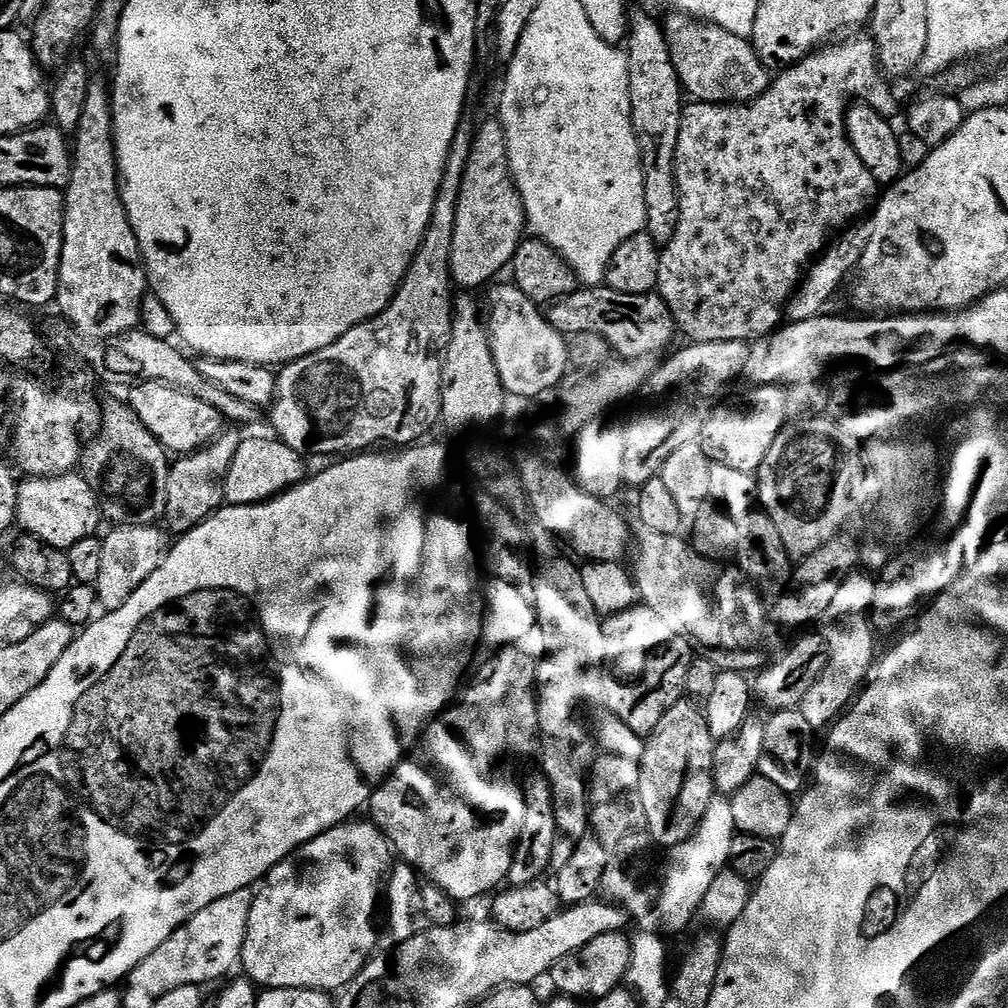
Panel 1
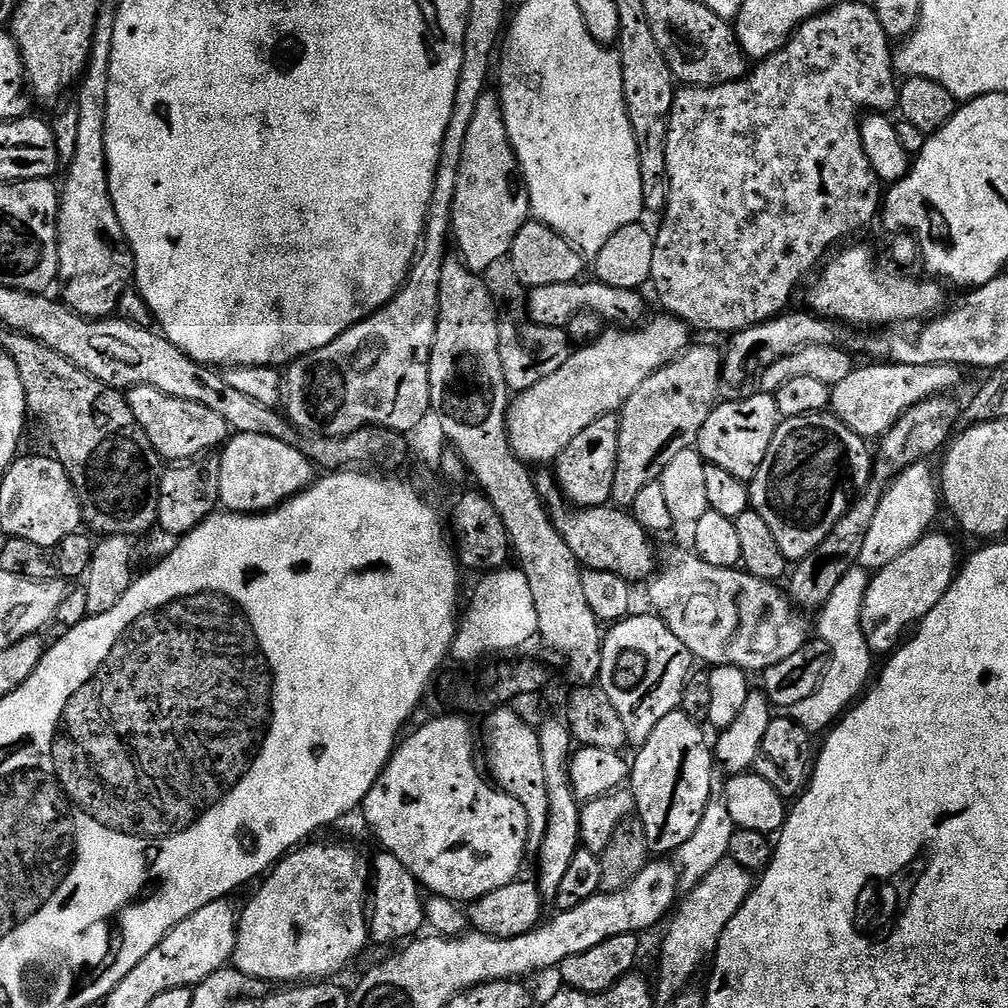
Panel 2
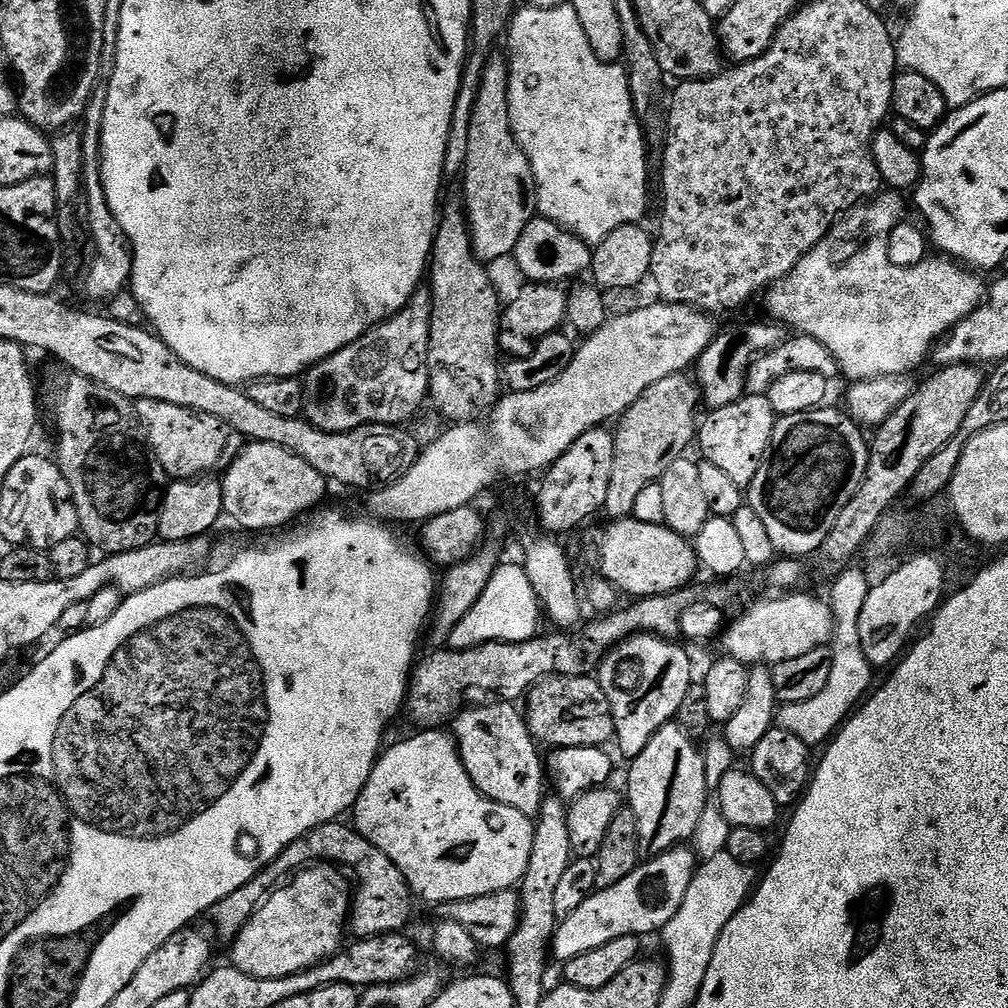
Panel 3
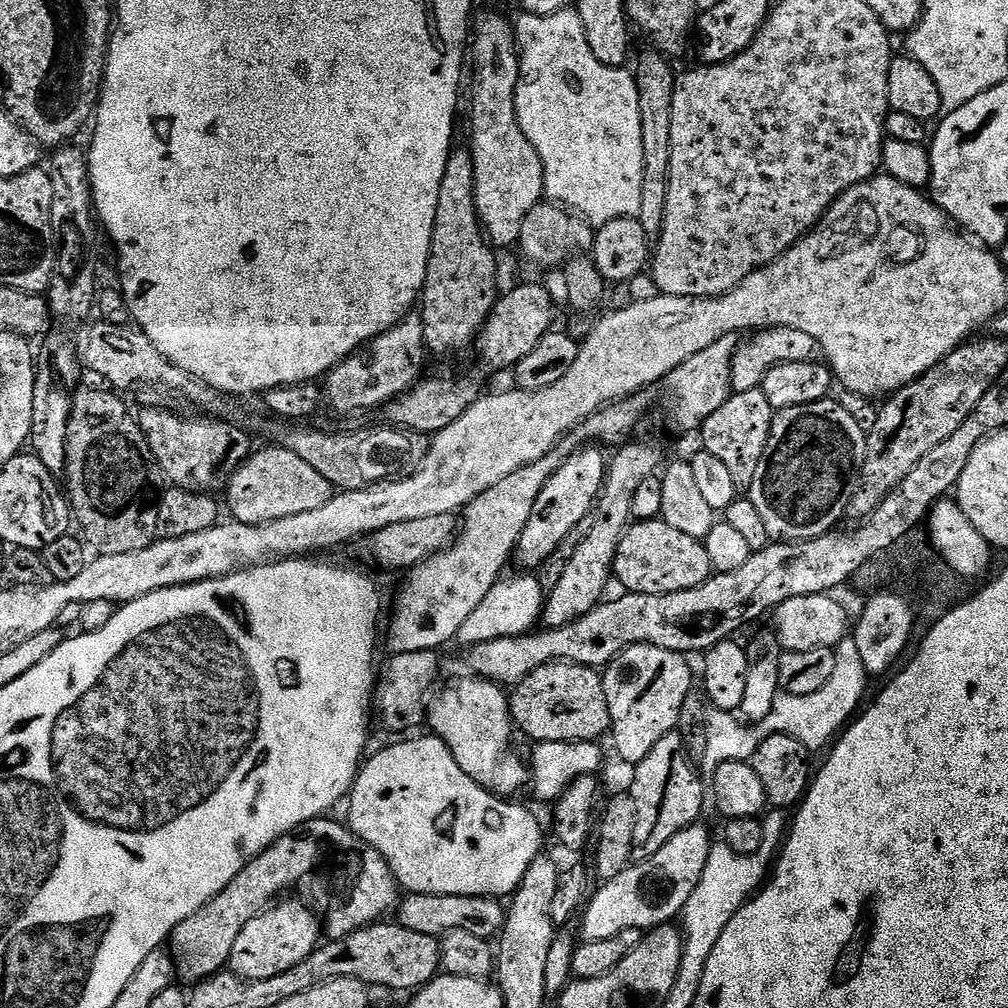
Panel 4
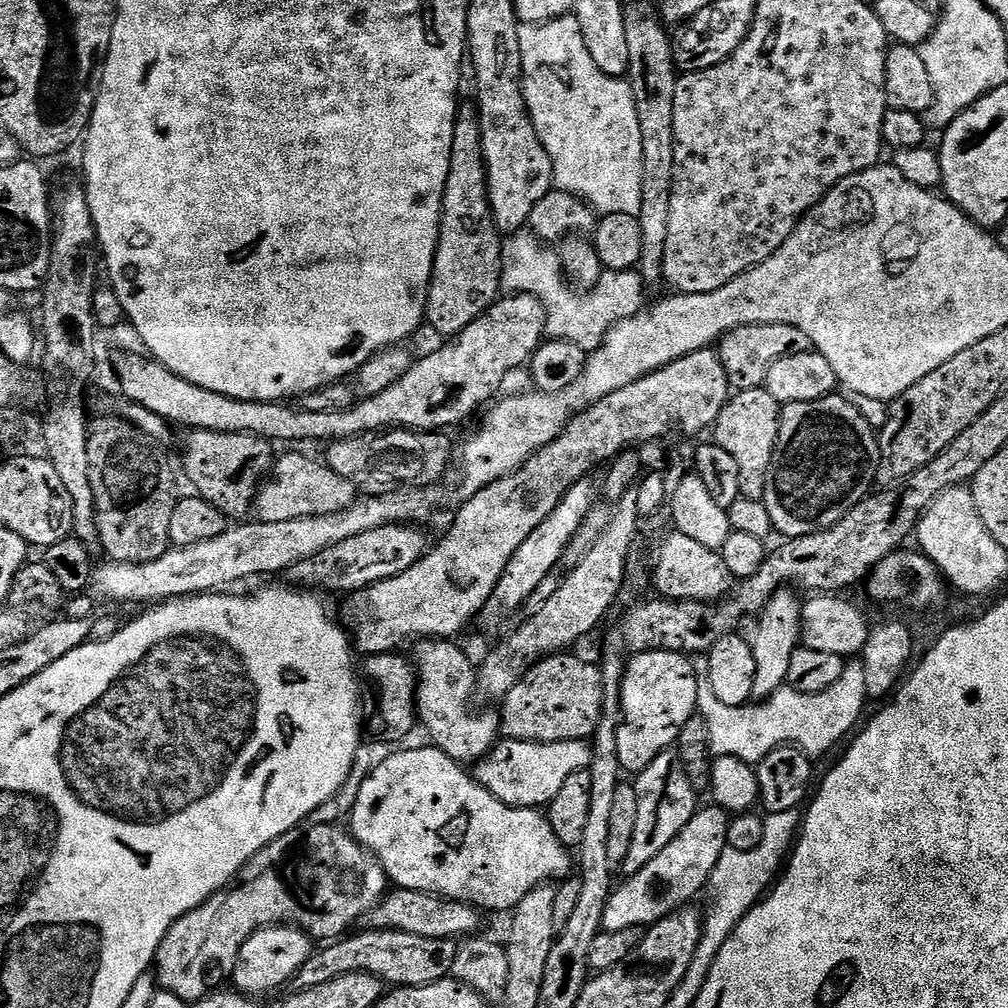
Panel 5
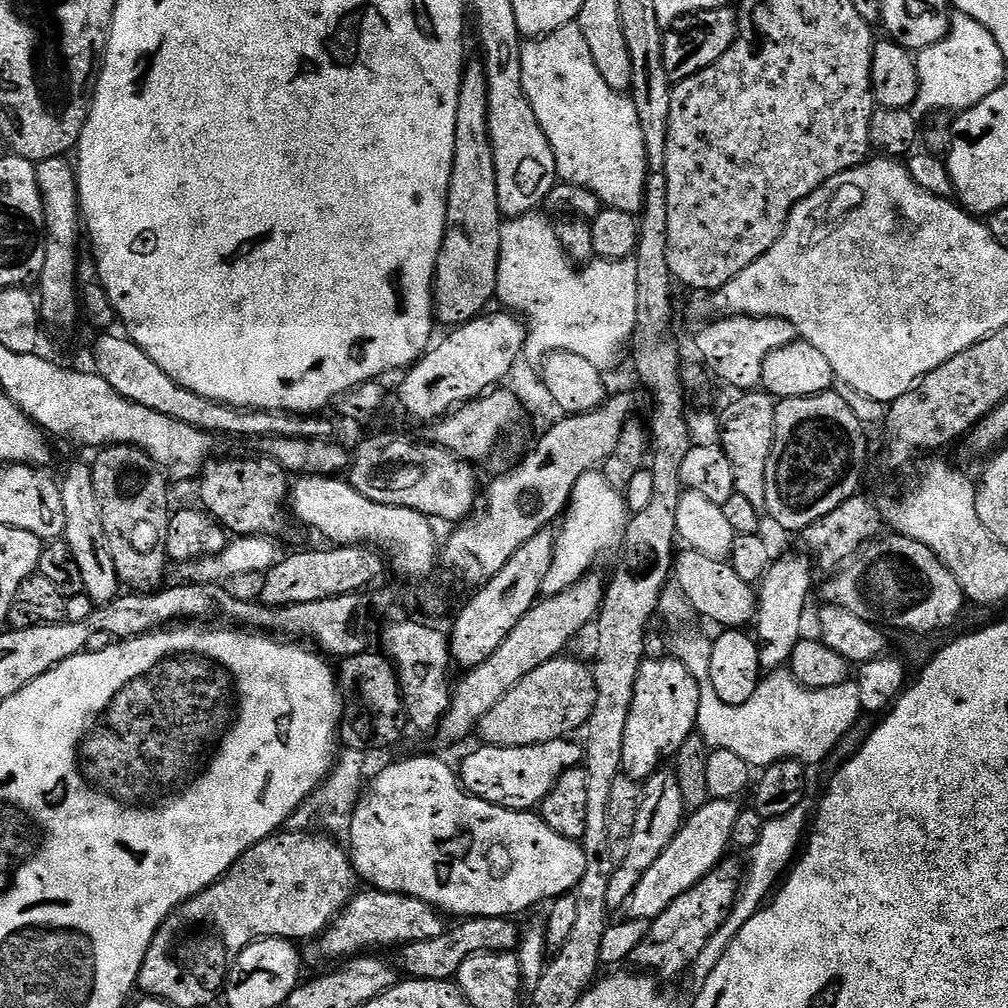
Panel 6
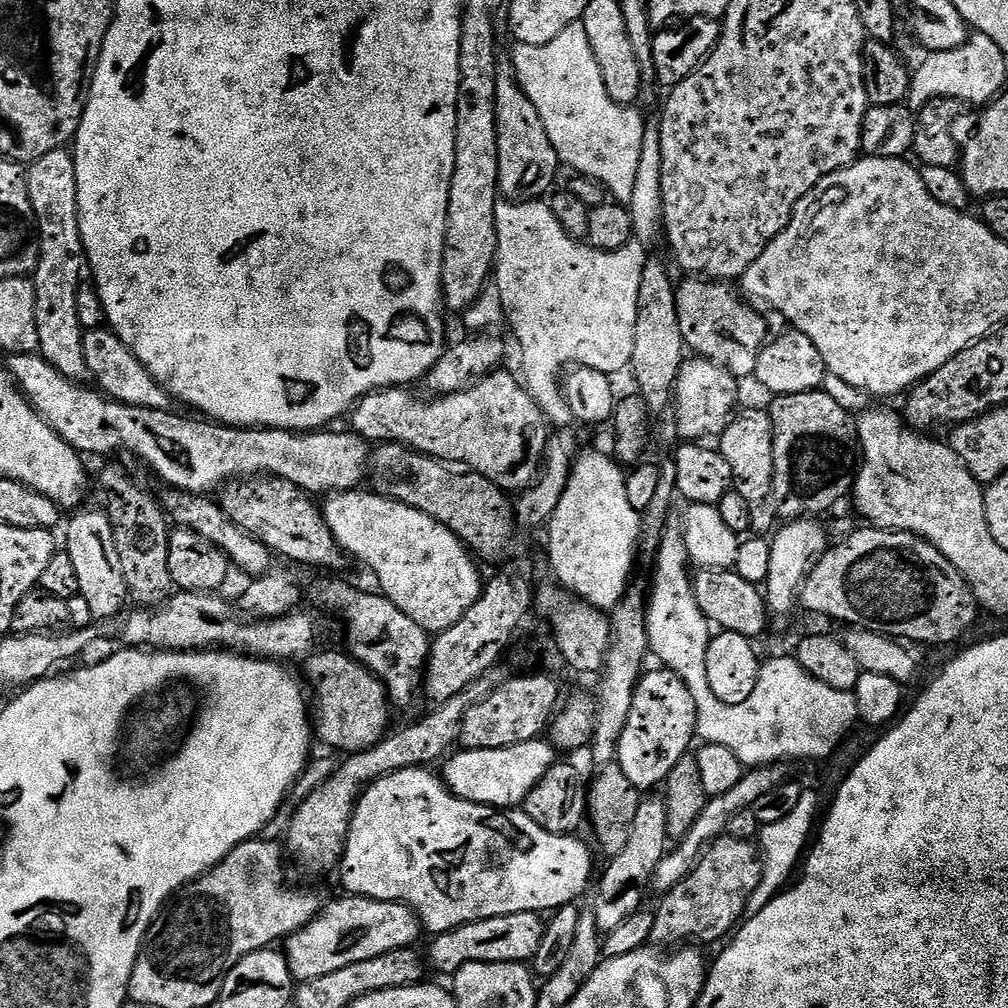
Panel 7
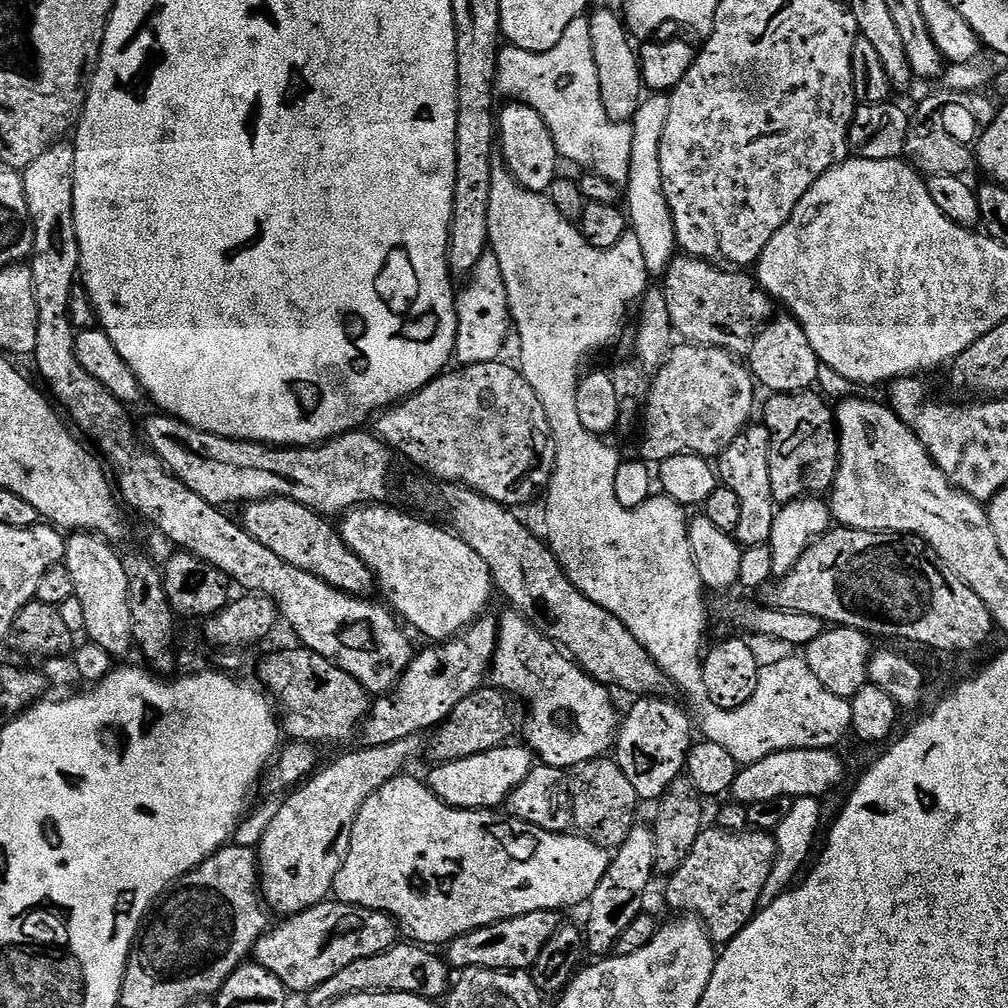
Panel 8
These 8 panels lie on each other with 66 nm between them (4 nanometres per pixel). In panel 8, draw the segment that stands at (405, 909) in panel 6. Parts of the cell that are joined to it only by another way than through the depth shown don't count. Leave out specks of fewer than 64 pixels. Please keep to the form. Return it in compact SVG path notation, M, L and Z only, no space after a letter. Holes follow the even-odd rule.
M335 898L281 921L277 928L276 925L269 927L264 936L258 938L254 960L270 970L270 974L274 974L292 994L314 991L322 986L322 982L334 978L338 970L350 966L350 962L374 958L374 954L382 954L398 940L398 925L391 916L362 906L343 904Z

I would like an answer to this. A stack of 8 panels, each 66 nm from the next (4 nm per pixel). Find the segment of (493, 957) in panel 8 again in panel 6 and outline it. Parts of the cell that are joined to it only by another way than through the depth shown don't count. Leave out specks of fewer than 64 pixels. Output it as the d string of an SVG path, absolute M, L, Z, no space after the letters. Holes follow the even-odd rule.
M477 916L475 918L465 919L457 928L449 927L438 938L430 938L426 942L414 942L413 944L403 945L399 949L400 955L399 967L404 967L403 975L414 980L452 980L456 975L458 966L462 966L462 962L466 958L470 958L479 952L511 952L515 953L520 947L521 925L516 925L517 921L512 918L503 916Z

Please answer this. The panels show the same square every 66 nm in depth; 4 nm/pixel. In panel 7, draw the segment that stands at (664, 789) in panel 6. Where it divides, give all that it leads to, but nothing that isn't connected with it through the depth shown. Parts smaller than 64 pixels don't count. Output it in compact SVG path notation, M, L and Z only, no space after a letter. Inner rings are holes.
M659 797L641 801L625 849L608 862L608 868L603 872L600 882L598 880L595 885L597 888L592 911L601 935L605 936L615 930L630 914L641 909L644 890L646 892L651 885L653 872L668 850L666 842L669 838L664 802Z

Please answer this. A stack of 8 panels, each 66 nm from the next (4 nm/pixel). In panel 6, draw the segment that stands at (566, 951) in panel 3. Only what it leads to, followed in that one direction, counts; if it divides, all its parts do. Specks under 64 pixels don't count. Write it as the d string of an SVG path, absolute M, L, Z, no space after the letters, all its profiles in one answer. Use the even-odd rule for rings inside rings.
M709 799L708 803L695 809L683 821L676 836L670 842L662 854L657 858L642 880L638 882L628 898L626 912L634 920L655 920L674 898L682 898L686 890L690 890L697 882L715 869L716 865L725 859L732 843L732 827L742 810L739 799L735 800L714 800Z

